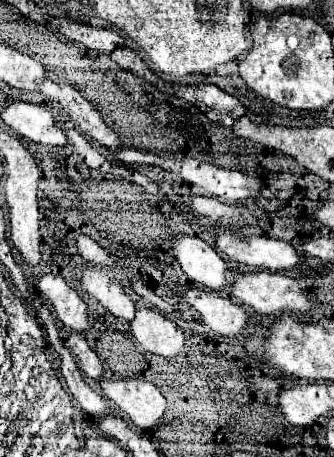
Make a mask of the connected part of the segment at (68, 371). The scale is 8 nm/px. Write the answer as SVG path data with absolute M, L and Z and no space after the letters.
M59 352L59 356L61 356L61 374L67 382L67 388L71 390L71 394L79 402L79 406L91 416L103 416L107 410L105 398L101 398L93 388L89 388L85 384L79 368L73 364L75 360L73 360L71 352Z

